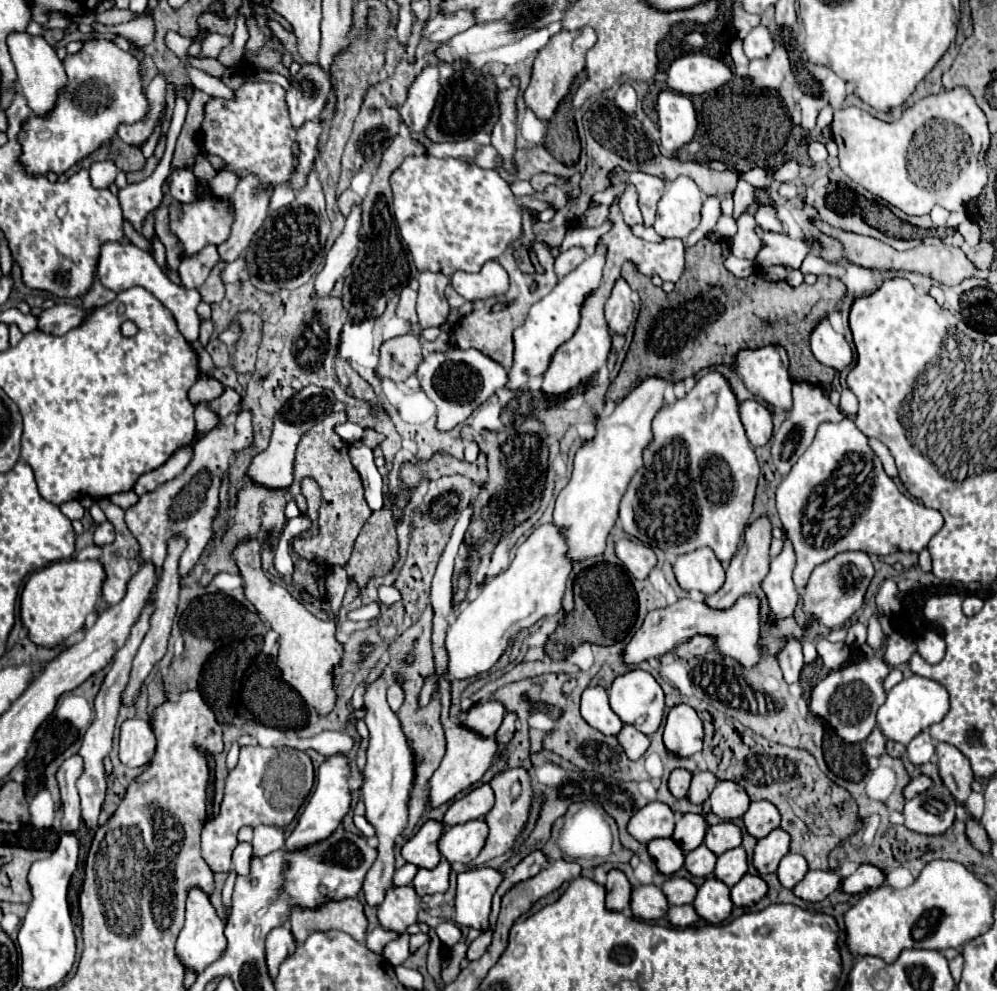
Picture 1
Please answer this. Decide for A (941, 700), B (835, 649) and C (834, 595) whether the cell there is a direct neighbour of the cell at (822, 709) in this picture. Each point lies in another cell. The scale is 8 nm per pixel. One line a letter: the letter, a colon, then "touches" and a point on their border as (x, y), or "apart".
A: touches (878, 708)
B: touches (840, 667)
C: apart

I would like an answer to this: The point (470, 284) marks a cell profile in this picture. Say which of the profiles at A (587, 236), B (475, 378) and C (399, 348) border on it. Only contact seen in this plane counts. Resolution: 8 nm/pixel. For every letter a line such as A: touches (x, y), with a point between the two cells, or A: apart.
A: apart
B: apart
C: apart

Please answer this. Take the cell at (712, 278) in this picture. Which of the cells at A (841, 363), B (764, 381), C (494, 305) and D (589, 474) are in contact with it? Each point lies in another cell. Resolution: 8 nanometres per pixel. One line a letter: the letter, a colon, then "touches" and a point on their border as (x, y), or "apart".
A: touches (812, 351)
B: touches (778, 346)
C: apart
D: touches (644, 380)

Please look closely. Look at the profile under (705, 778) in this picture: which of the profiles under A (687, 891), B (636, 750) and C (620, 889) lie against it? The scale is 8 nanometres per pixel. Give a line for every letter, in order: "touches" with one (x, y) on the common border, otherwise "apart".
A: apart
B: apart
C: apart

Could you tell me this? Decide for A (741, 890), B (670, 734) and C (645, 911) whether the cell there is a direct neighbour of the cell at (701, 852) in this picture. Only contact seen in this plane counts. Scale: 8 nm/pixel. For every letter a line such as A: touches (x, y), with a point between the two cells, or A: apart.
A: apart
B: apart
C: apart

